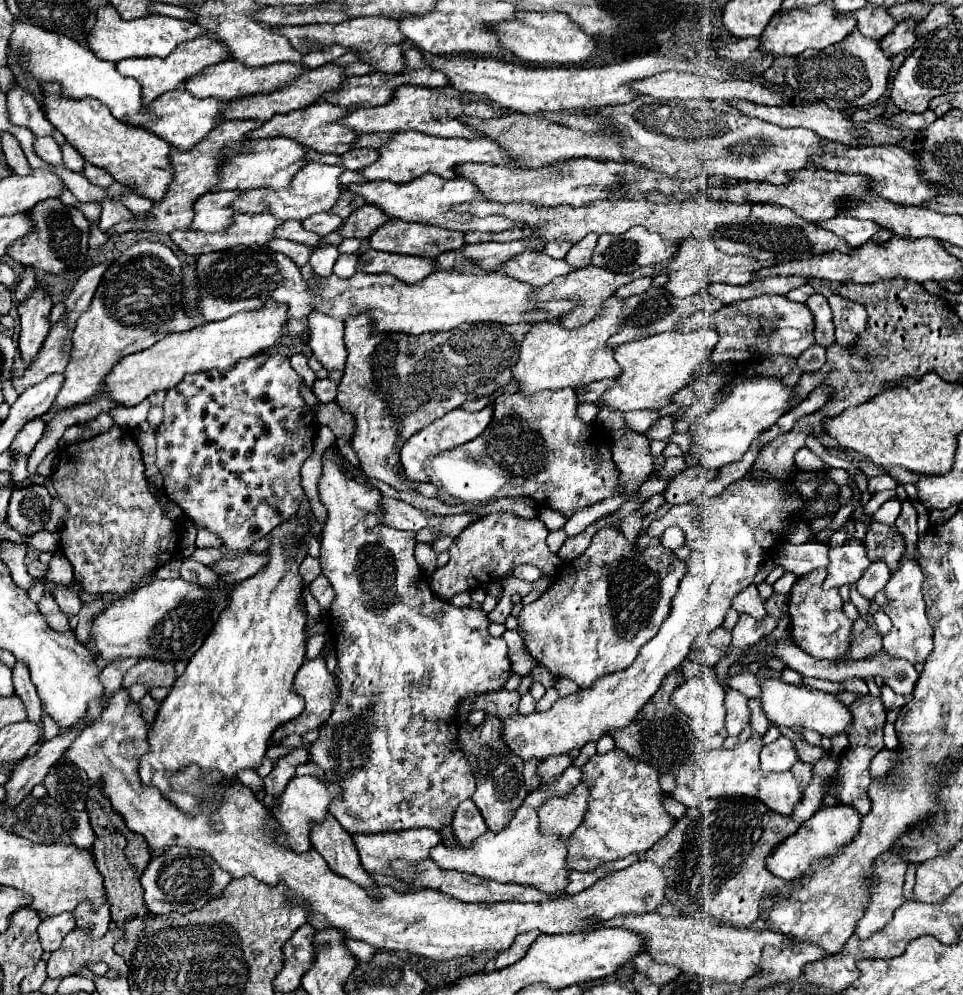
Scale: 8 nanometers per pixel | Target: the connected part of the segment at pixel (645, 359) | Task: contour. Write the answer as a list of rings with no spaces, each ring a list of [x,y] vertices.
[[[696,330],[690,334],[662,332],[656,336],[616,346],[614,358],[622,366],[622,374],[614,380],[614,386],[600,396],[600,404],[618,412],[664,408],[674,392],[690,384],[692,372],[710,356],[716,342],[718,342],[716,332]]]

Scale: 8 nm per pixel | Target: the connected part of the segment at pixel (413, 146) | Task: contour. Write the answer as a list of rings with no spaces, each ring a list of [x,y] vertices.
[[[396,132],[390,134],[390,140],[378,148],[378,160],[358,174],[368,182],[398,182],[406,184],[424,174],[438,174],[442,178],[456,178],[454,168],[464,162],[486,162],[486,164],[508,164],[508,156],[498,144],[486,138],[436,138],[422,132]]]

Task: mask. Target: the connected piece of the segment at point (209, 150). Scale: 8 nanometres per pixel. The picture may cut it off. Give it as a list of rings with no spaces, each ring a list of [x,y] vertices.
[[[228,120],[224,124],[218,124],[210,132],[210,136],[206,136],[194,148],[182,150],[182,152],[178,148],[172,148],[170,150],[170,164],[174,168],[174,178],[172,178],[172,182],[168,186],[168,194],[160,202],[154,202],[152,208],[146,214],[136,214],[132,220],[114,224],[106,234],[112,236],[112,234],[124,234],[124,232],[132,232],[132,230],[146,230],[146,232],[164,232],[164,234],[170,234],[174,230],[186,230],[190,226],[192,218],[194,218],[194,212],[192,212],[194,200],[198,196],[210,192],[212,186],[218,182],[218,168],[216,168],[216,164],[220,162],[218,152],[230,140],[234,140],[234,142],[244,140],[246,134],[250,130],[256,130],[258,126],[260,126],[260,122],[256,122],[256,120]]]

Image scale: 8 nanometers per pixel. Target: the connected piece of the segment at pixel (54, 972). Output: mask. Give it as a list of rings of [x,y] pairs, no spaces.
[[[74,928],[64,940],[62,946],[52,952],[48,960],[48,978],[68,978],[76,976],[82,968],[94,962],[104,962],[110,970],[118,972],[118,976],[128,976],[126,962],[114,954],[114,944],[124,936],[122,930],[108,930],[100,940],[90,938],[84,930]]]

